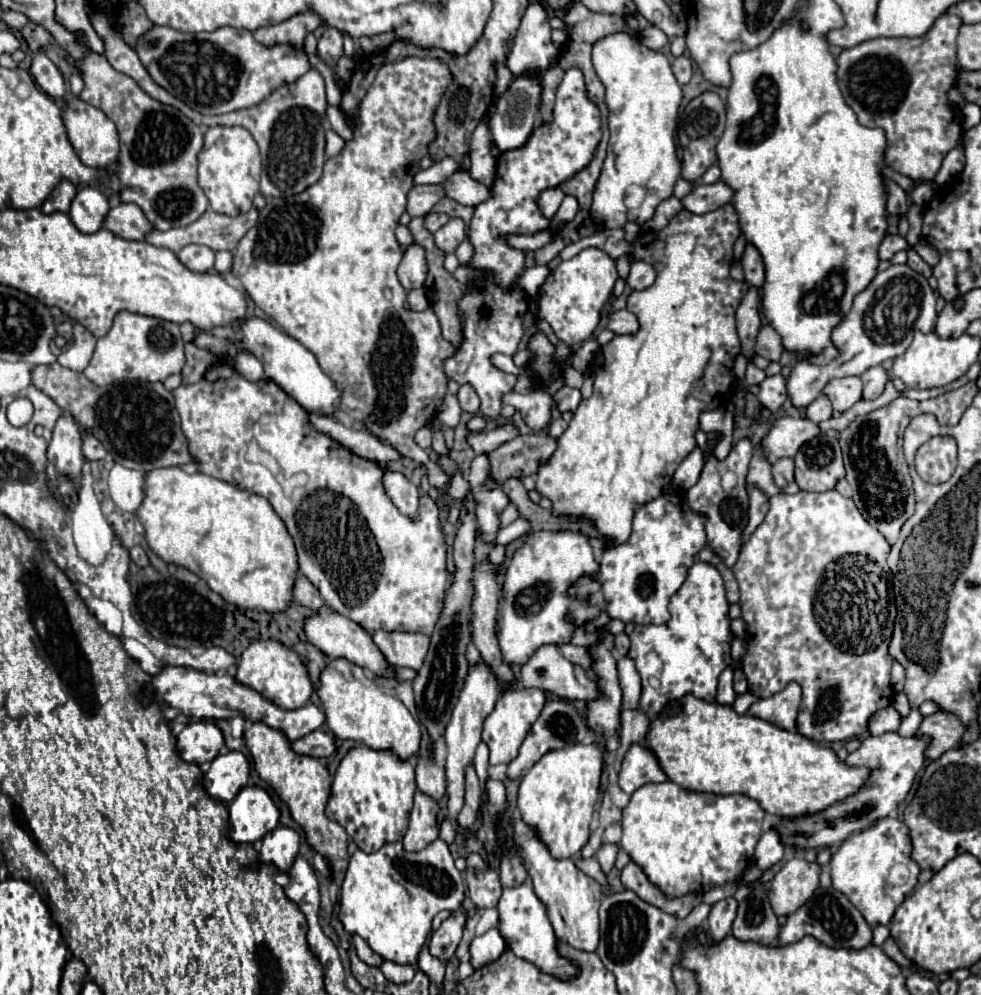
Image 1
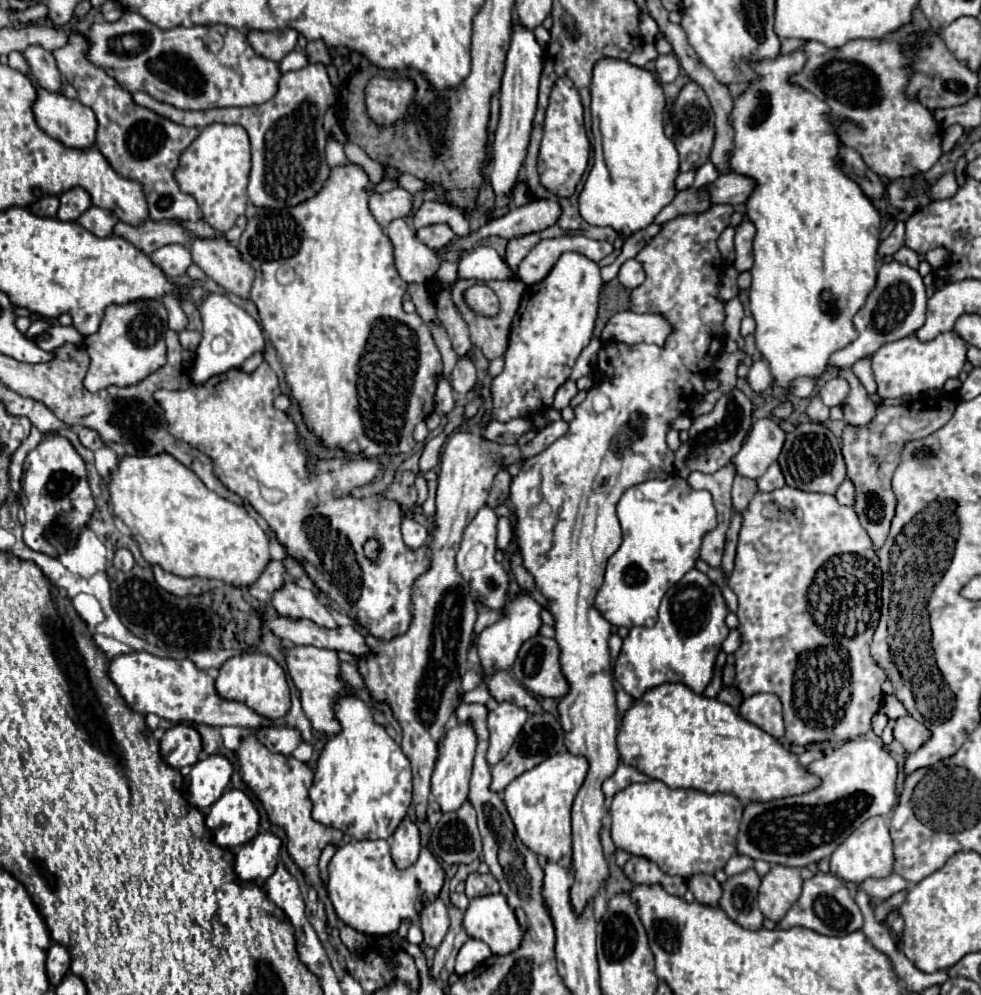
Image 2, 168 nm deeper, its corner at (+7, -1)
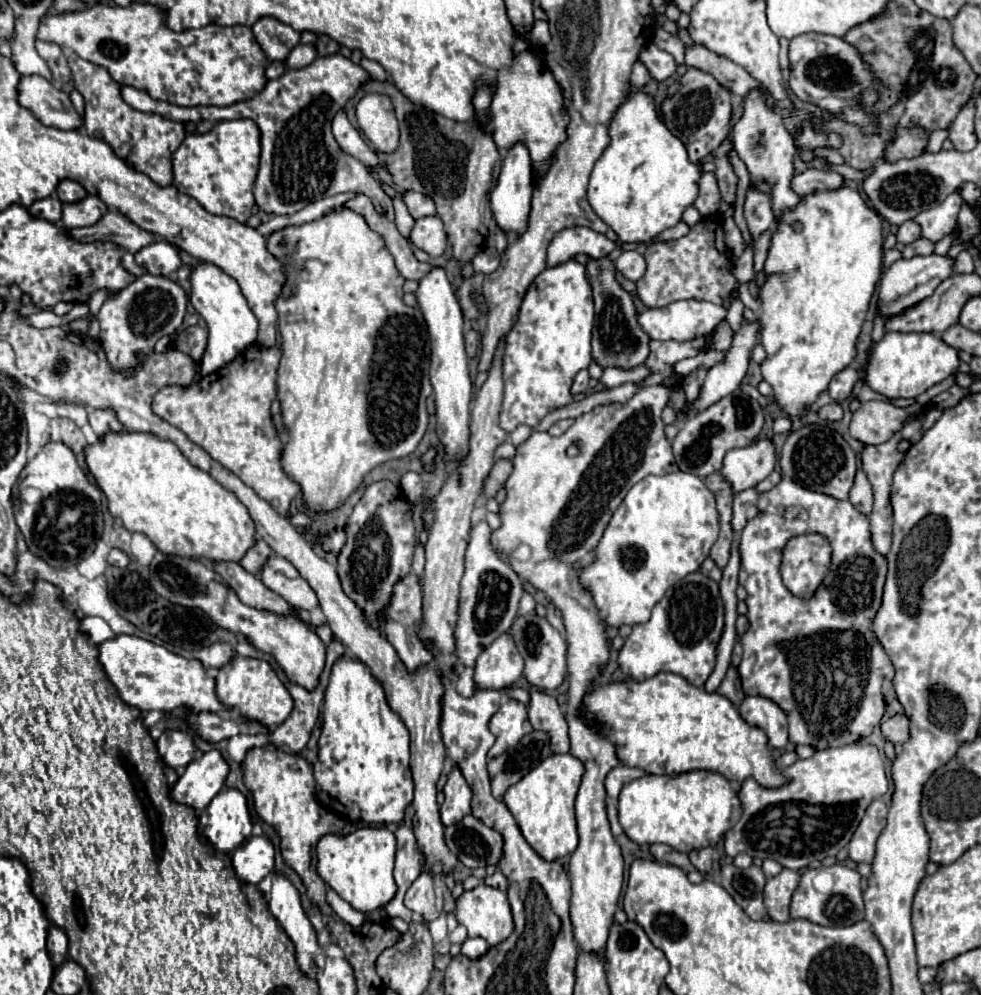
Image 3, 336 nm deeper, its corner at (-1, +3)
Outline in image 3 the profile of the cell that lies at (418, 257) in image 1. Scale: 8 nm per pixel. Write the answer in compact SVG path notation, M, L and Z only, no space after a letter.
M334 54L318 56L312 64L298 70L286 70L280 78L268 80L264 90L258 92L252 100L236 102L224 108L178 108L170 102L154 100L148 92L142 92L138 88L122 88L122 98L140 112L154 112L174 122L220 122L236 118L254 120L260 128L262 138L254 198L258 208L268 214L292 216L316 200L334 196L338 192L358 190L370 196L376 212L382 212L382 216L394 222L392 198L378 186L378 182L370 176L368 168L360 160L352 158L338 146L330 128L336 112L344 108L344 104L368 78L368 72L358 64L352 64L342 54Z

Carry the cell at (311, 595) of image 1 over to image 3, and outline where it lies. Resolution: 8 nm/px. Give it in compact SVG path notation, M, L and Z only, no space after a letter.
M258 540L256 546L246 552L246 556L242 558L240 564L242 564L242 568L246 568L246 572L250 572L250 574L260 578L262 568L266 568L266 560L270 556L272 556L272 548L264 540Z

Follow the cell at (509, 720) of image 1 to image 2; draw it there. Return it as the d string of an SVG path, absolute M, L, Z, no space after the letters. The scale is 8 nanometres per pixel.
M500 702L488 714L488 730L490 730L490 746L486 752L486 762L492 766L500 762L508 750L512 748L516 736L520 734L524 722L528 720L528 712L512 702Z

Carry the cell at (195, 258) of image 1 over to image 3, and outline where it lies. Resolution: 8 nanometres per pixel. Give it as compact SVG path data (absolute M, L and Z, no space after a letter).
M158 240L136 254L136 262L154 276L170 276L182 266L180 252L166 240Z

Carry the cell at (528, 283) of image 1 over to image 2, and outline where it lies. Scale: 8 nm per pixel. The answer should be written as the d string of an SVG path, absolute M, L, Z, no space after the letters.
M478 246L474 252L468 252L458 262L458 276L460 278L476 278L482 282L488 280L504 280L510 276L510 268L502 264L502 258L494 248Z

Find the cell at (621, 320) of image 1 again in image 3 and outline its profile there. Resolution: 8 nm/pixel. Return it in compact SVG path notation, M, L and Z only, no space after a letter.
M678 300L664 308L654 308L638 314L640 328L652 338L652 340L692 340L698 336L708 336L714 332L714 328L726 318L728 308L722 304L712 302L698 302L698 300Z

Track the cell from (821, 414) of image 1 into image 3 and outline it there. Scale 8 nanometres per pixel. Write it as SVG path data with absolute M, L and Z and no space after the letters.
M828 404L828 406L822 406L820 410L818 410L818 416L822 418L822 420L840 420L842 418L842 408L840 408L840 404Z

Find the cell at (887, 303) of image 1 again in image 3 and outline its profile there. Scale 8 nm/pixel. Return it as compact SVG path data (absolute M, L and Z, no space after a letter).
M914 256L910 260L900 258L898 262L894 262L882 276L880 280L880 288L878 288L878 306L876 306L876 314L886 318L894 318L900 316L902 312L906 312L908 308L920 304L922 300L926 300L928 296L932 296L932 292L936 290L936 286L946 280L952 274L952 264L954 260L946 258L946 256Z

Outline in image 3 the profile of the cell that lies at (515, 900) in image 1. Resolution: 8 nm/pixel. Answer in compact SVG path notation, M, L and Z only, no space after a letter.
M480 884L458 898L456 916L458 922L466 926L470 938L480 936L490 946L500 944L510 932L514 932L508 896L486 884Z

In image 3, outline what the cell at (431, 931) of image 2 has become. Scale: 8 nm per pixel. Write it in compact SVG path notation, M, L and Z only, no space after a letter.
M422 872L420 878L408 888L404 896L406 908L410 908L416 916L424 918L424 922L432 922L444 912L436 908L436 892L434 892L434 878L428 872Z

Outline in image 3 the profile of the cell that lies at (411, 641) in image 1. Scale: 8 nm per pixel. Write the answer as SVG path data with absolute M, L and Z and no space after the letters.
M220 562L214 566L224 578L224 582L230 584L234 592L238 592L238 598L244 604L250 604L252 608L266 608L266 612L278 612L278 616L296 616L294 608L282 596L268 590L256 576L248 574L240 564Z

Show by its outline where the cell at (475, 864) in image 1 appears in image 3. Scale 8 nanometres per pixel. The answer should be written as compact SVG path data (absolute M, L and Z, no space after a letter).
M496 870L492 876L486 876L484 884L492 886L492 888L498 888L502 892L506 892L506 888L508 888L508 882L506 882L506 878L504 878L504 874L500 870Z

